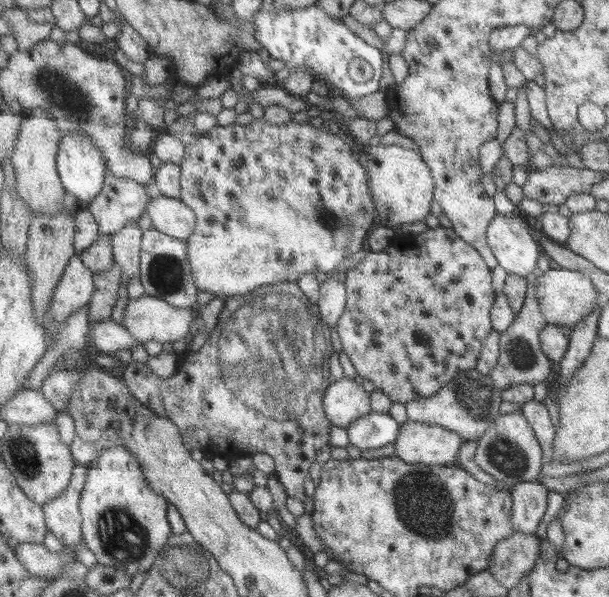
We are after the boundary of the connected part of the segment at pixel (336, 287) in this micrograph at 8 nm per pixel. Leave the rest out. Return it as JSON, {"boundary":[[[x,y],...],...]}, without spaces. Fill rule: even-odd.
{"boundary":[[[336,273],[328,274],[328,278],[320,286],[318,306],[323,311],[324,322],[336,326],[340,316],[344,314],[347,302],[345,284],[338,280]]]}

